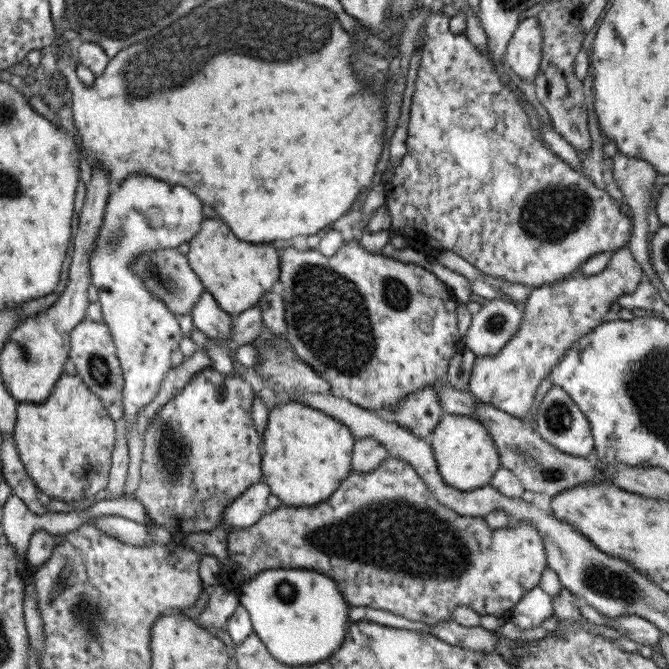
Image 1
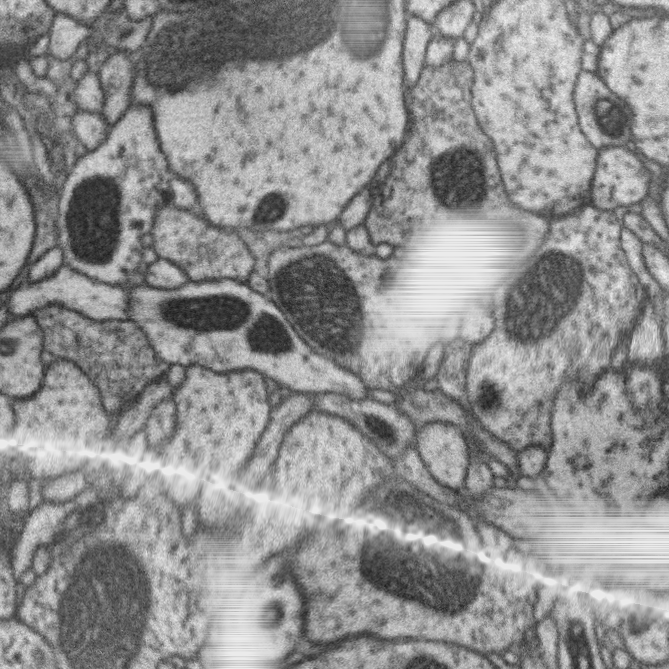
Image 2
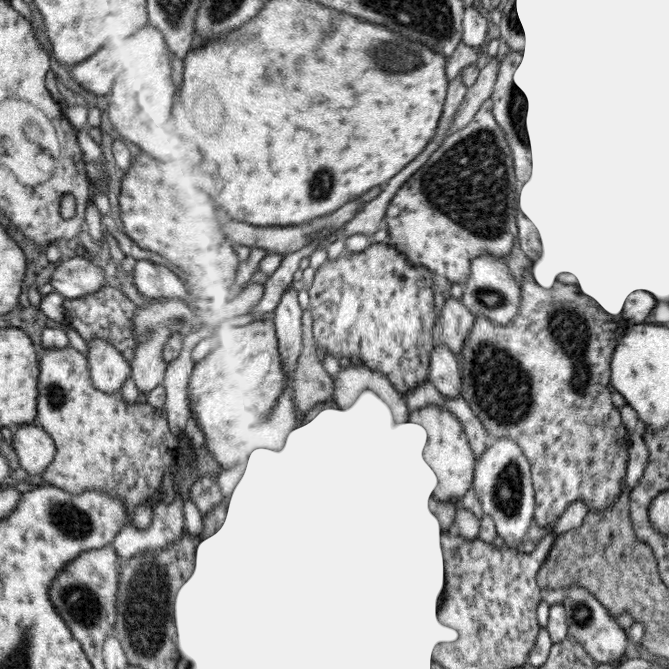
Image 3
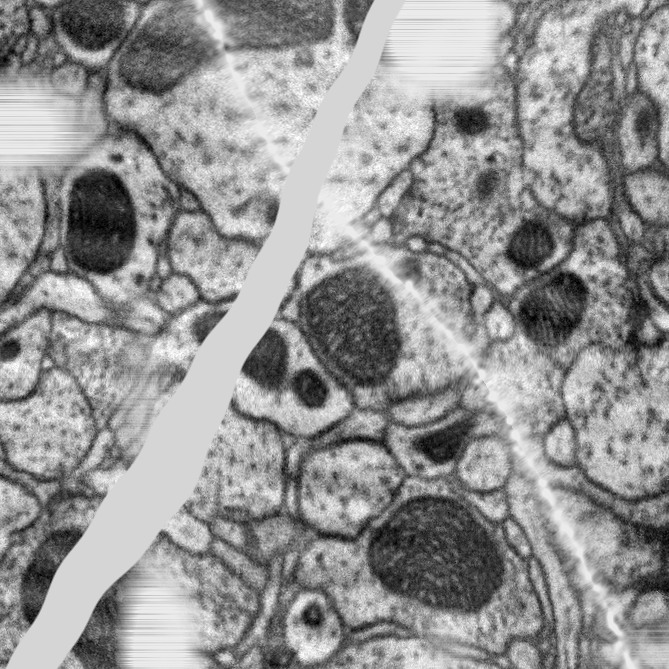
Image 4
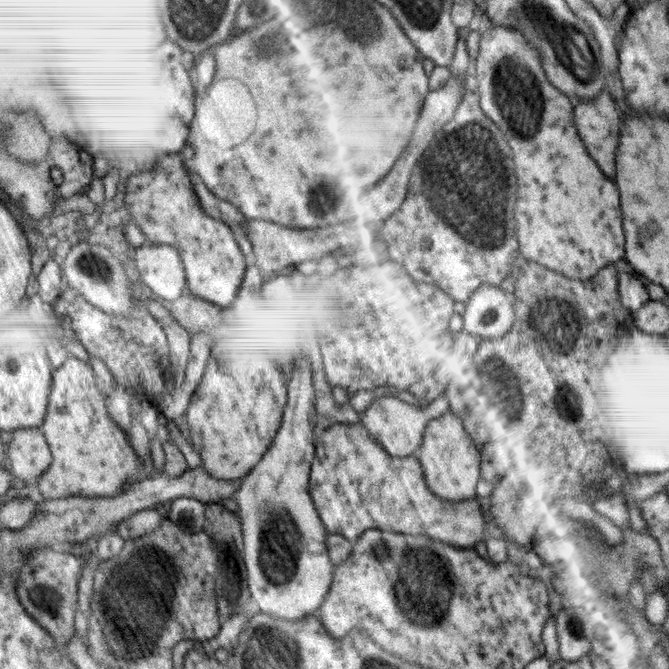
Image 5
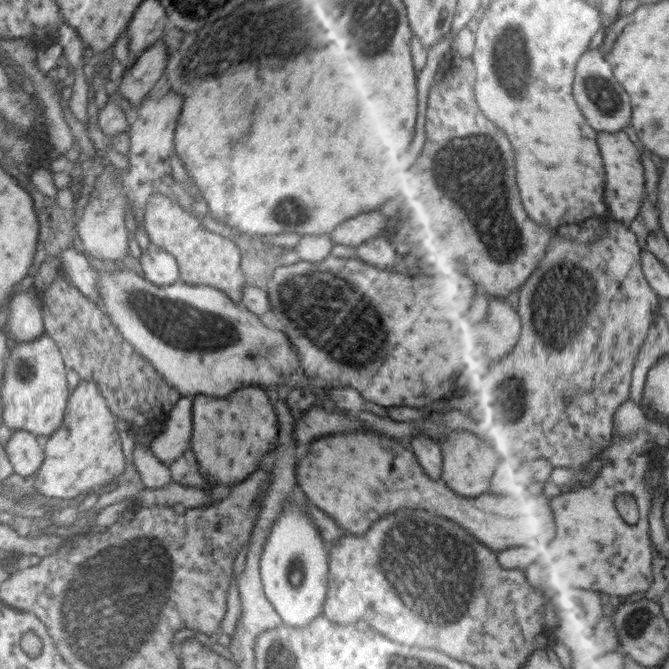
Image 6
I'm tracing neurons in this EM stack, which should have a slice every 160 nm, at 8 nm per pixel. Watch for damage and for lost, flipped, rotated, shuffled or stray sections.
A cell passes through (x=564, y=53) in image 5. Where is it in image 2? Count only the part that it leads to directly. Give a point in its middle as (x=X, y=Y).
(x=604, y=115)

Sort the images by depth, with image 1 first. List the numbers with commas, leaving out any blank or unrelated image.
1, 4, 2, 6, 5, 3

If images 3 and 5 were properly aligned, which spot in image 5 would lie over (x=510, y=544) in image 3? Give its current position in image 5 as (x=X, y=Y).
(x=513, y=563)

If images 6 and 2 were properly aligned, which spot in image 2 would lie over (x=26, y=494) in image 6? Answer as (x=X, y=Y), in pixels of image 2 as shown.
(x=25, y=469)

